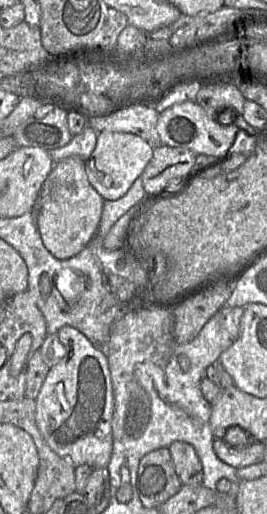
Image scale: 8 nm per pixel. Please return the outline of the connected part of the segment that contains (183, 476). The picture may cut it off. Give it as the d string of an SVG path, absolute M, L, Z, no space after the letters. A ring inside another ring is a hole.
M176 441L168 447L172 462L183 485L200 485L203 467L194 447L186 442Z

